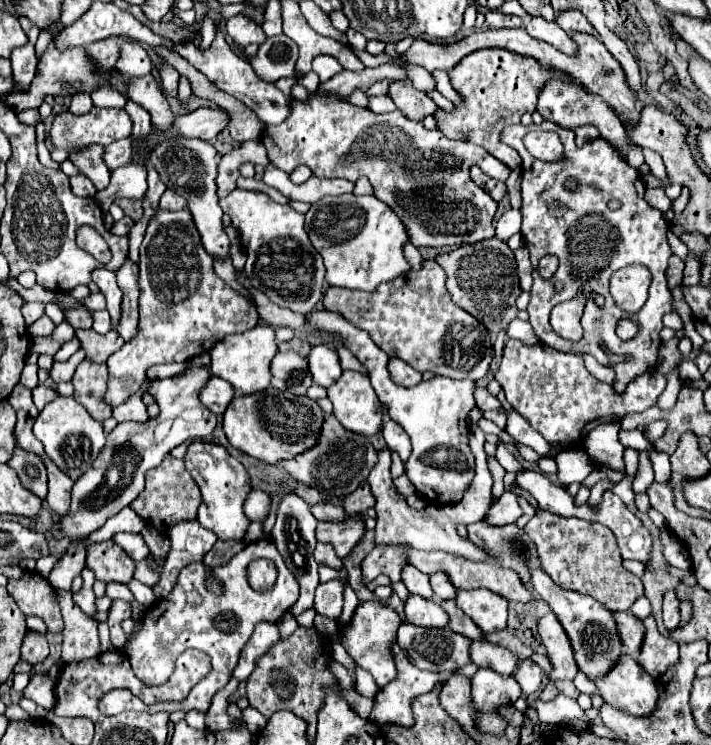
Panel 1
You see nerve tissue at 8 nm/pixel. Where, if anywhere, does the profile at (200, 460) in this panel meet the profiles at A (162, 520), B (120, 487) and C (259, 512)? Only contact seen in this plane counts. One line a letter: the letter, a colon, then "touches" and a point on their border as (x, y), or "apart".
A: touches (195, 484)
B: touches (195, 439)
C: touches (243, 509)

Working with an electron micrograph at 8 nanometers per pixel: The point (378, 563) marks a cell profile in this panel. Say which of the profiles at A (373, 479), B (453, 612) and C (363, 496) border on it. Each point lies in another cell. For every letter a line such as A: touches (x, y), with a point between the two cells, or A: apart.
A: touches (393, 545)
B: apart
C: apart

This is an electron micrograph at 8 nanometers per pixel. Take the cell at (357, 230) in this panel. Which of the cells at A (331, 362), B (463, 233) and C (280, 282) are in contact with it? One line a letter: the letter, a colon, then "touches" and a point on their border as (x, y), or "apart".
A: apart
B: touches (394, 213)
C: touches (315, 250)

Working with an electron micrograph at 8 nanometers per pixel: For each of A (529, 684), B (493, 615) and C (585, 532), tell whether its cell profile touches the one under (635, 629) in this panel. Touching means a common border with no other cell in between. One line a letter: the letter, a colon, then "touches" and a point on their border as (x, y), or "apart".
A: apart
B: apart
C: touches (620, 611)

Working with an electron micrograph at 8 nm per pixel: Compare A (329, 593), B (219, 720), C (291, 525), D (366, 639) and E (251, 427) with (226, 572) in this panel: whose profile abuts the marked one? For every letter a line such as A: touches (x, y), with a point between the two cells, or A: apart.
A: apart
B: touches (215, 693)
C: touches (287, 568)
D: apart
E: apart

